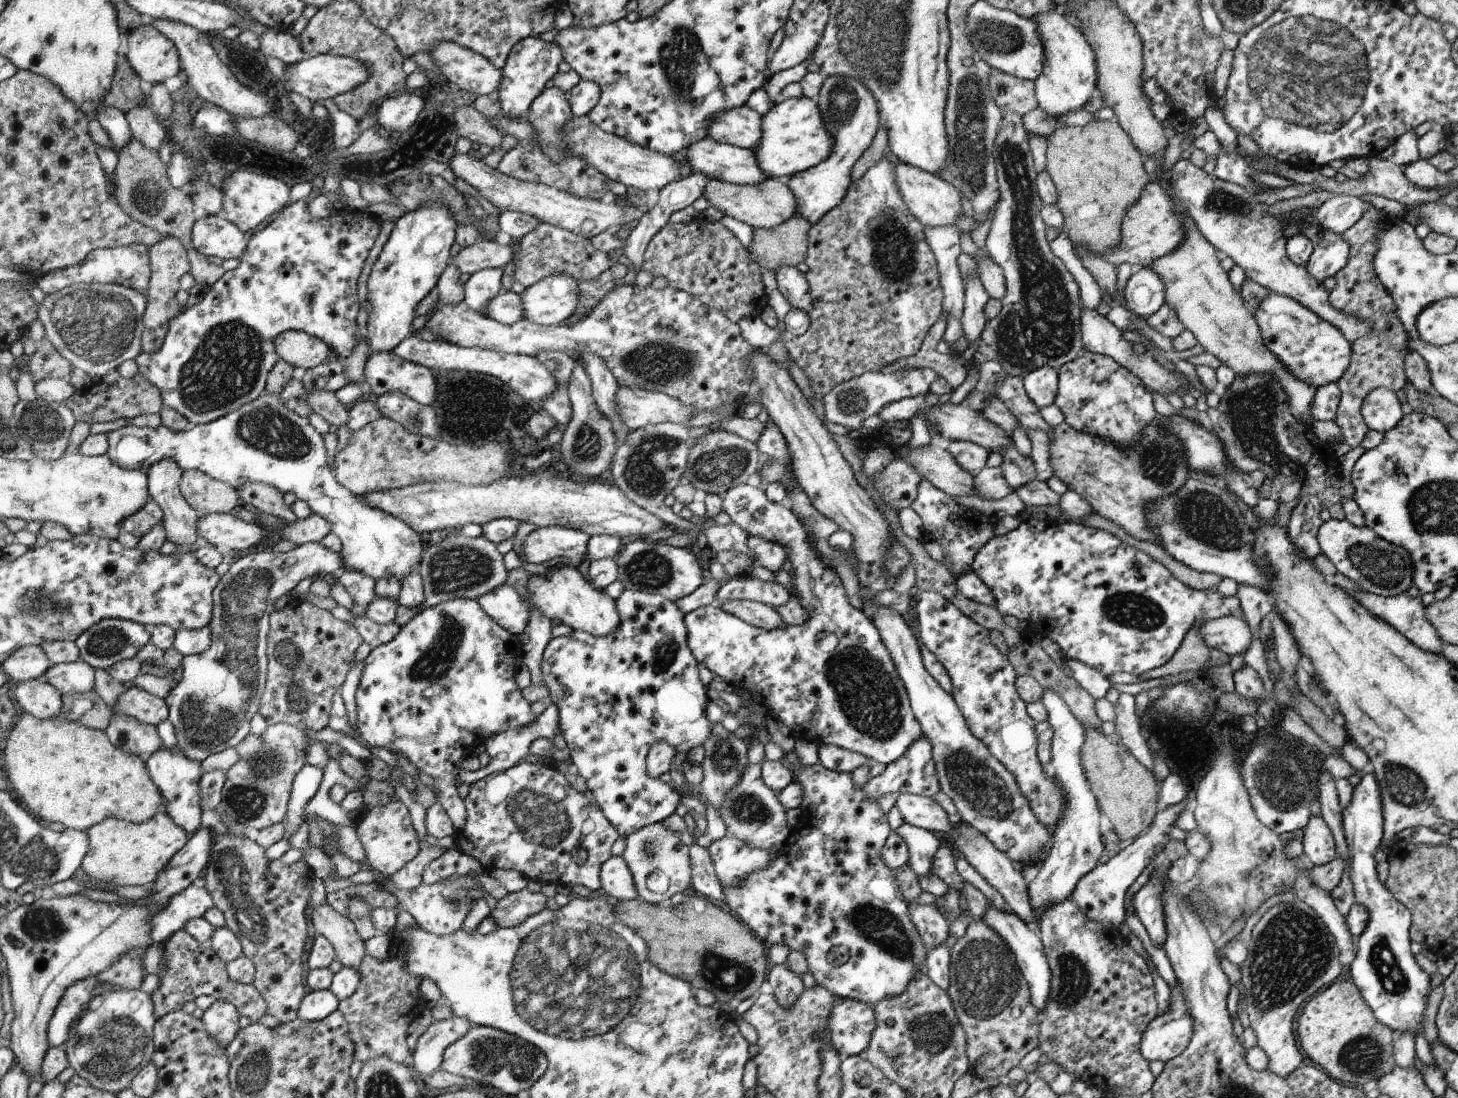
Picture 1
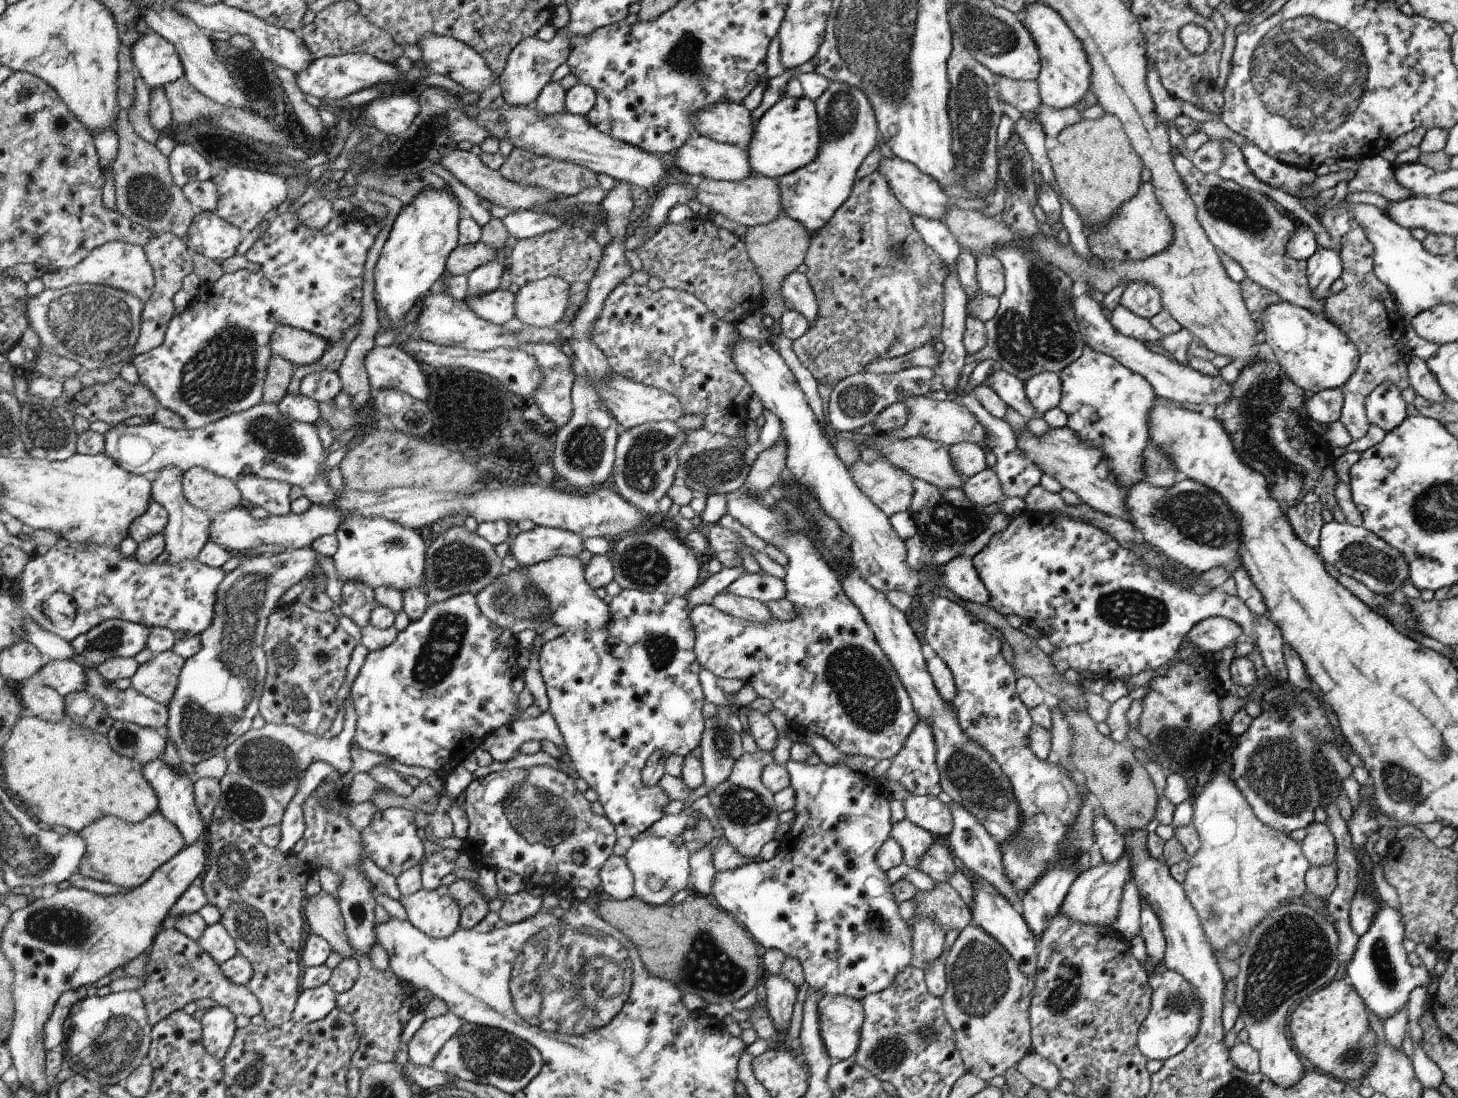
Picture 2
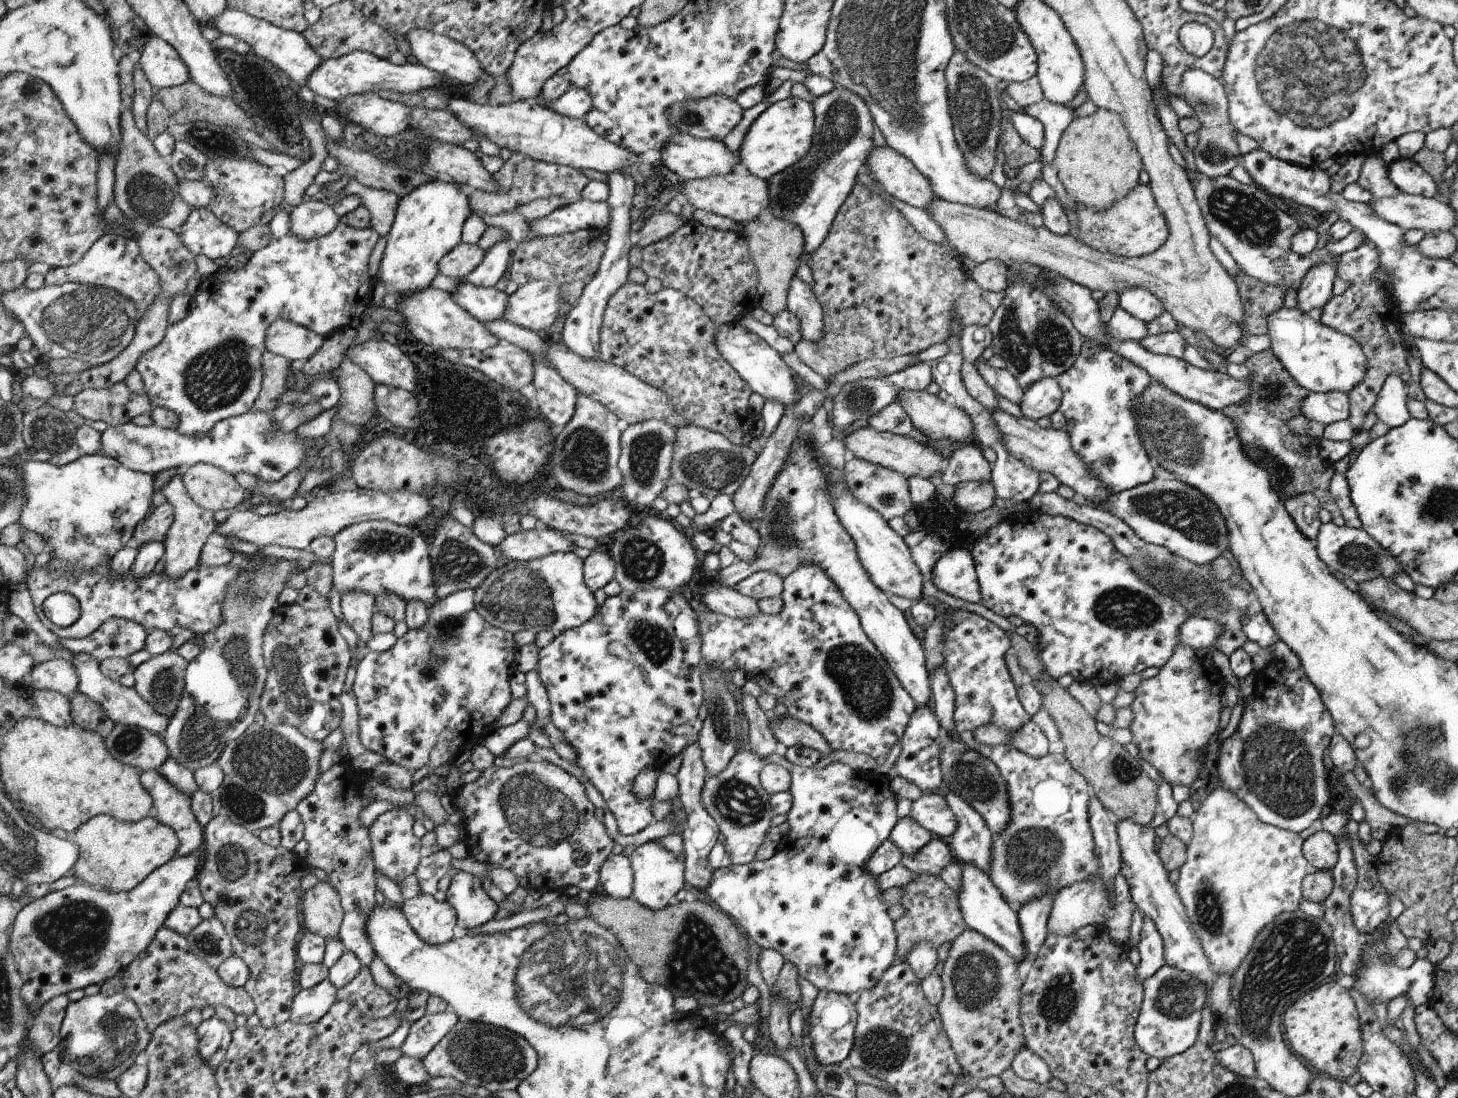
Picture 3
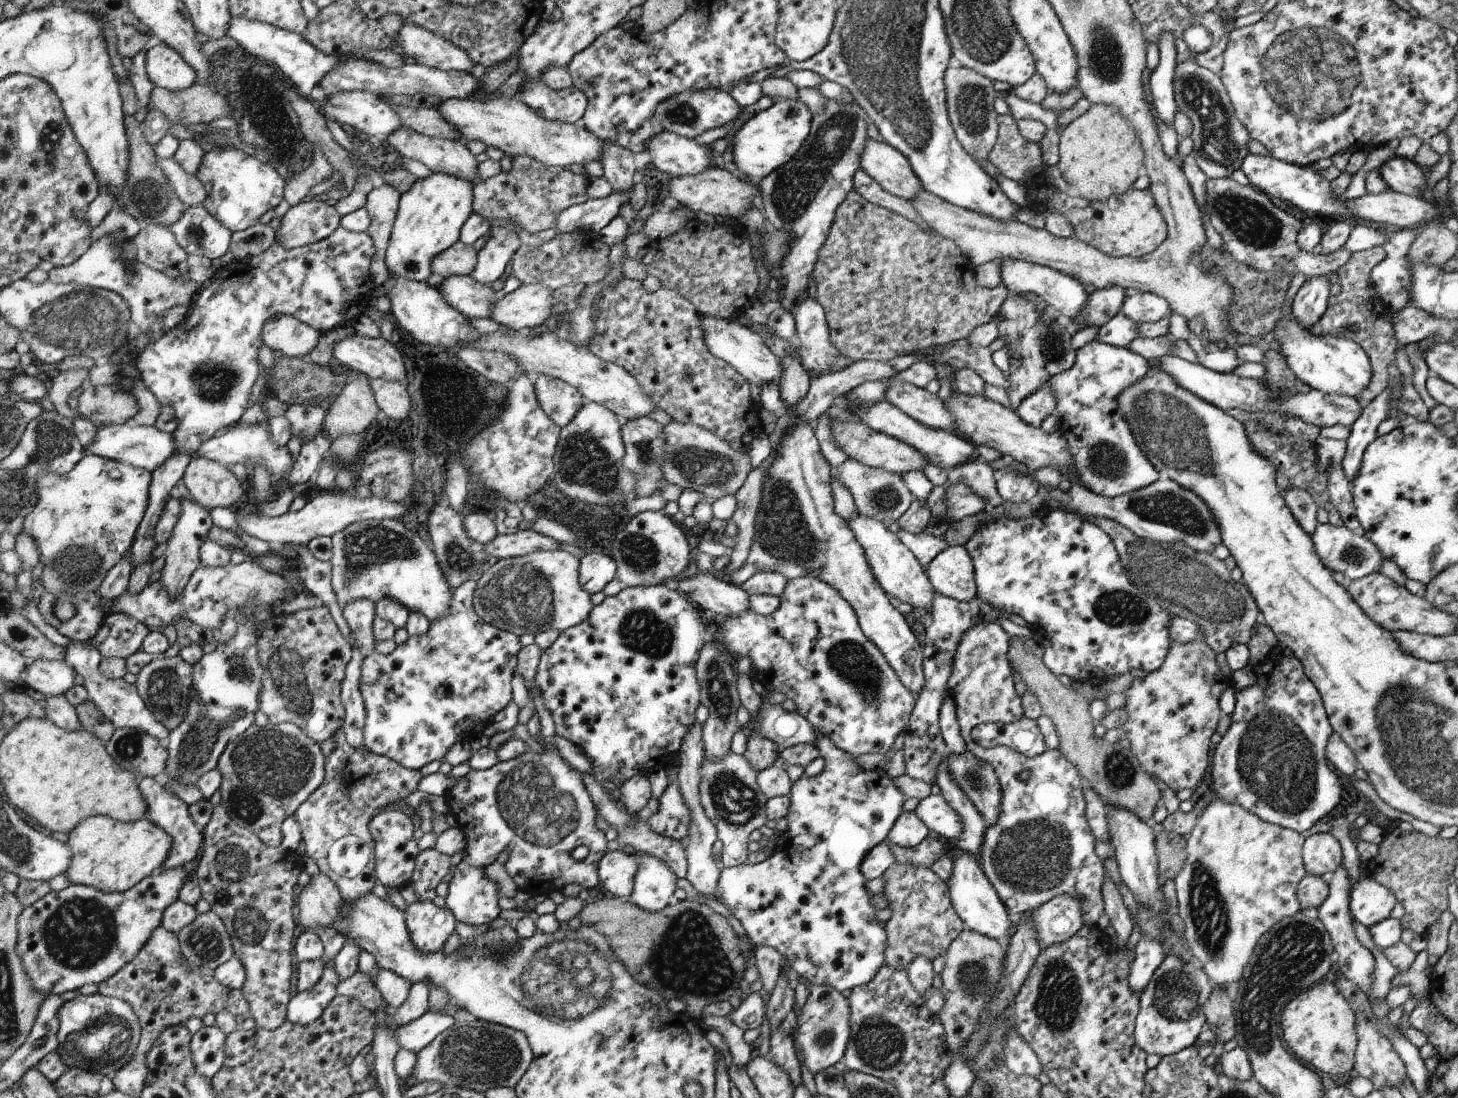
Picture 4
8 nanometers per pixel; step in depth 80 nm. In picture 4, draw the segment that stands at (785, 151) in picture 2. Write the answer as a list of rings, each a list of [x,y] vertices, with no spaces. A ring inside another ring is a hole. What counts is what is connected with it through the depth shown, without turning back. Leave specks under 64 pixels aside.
[[[780,100],[771,108],[758,112],[742,126],[740,132],[734,134],[732,142],[732,160],[738,171],[746,175],[756,185],[767,179],[772,172],[791,163],[795,156],[803,150],[811,134],[811,124],[814,116],[804,102],[797,100]]]

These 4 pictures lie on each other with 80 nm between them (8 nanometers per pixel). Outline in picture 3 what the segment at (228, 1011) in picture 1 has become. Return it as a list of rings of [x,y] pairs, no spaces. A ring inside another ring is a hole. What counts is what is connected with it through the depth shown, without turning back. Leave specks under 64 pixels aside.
[[[215,1015],[204,1020],[196,1029],[199,1034],[200,1058],[208,1068],[216,1071],[224,1061],[231,1044],[233,1029]]]

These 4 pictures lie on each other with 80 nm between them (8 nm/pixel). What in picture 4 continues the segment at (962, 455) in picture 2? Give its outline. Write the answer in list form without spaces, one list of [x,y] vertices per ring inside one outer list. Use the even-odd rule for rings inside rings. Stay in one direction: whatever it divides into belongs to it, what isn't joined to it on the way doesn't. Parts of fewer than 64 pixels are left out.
[[[979,457],[948,470],[948,482],[962,482],[964,486],[972,488],[986,500],[989,508],[1004,502],[996,490],[995,470]]]

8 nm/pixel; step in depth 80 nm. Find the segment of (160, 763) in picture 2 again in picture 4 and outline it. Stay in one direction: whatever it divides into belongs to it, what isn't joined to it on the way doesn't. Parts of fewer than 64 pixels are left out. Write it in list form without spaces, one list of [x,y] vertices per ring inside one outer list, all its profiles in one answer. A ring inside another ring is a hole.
[[[146,776],[141,778],[139,786],[149,805],[146,817],[170,833],[175,840],[171,854],[163,864],[163,869],[185,867],[188,863],[194,862],[200,856],[204,838],[202,830],[191,816],[189,805],[168,790],[162,779]]]

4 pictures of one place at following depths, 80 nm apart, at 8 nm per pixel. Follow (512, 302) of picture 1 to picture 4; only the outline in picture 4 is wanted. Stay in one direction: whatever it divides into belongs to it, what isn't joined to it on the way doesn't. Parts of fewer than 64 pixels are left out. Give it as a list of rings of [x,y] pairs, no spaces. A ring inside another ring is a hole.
[[[471,275],[450,276],[444,279],[439,289],[443,292],[444,300],[470,320],[491,318],[499,303],[497,292],[490,286],[480,284]]]

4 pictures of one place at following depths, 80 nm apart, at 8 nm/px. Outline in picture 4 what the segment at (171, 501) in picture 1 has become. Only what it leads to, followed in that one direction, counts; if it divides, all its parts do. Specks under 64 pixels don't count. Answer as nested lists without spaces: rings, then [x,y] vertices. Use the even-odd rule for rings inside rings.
[[[179,497],[182,512],[172,530],[172,536],[164,545],[163,552],[166,556],[160,582],[166,586],[172,598],[180,596],[188,585],[188,580],[202,566],[202,547],[208,541],[208,533],[213,527],[212,517],[208,508],[203,508],[194,500]]]

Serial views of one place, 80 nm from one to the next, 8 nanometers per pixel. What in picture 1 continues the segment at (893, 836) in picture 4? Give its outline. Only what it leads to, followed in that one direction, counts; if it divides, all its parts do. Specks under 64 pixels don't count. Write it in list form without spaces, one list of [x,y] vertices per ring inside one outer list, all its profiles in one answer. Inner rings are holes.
[[[902,823],[896,833],[908,845],[908,864],[917,876],[926,876],[931,873],[931,860],[940,842],[928,829],[915,827],[908,823]]]

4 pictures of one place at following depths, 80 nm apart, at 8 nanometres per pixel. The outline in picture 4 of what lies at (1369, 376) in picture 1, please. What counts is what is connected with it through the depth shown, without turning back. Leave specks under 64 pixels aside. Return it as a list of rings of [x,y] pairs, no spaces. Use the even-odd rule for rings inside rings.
[[[1381,246],[1353,253],[1348,258],[1348,262],[1336,270],[1340,276],[1342,292],[1338,296],[1330,297],[1326,311],[1320,320],[1311,327],[1312,332],[1317,336],[1332,334],[1332,336],[1342,336],[1356,342],[1368,356],[1373,378],[1370,378],[1370,384],[1366,388],[1362,388],[1355,397],[1358,404],[1362,406],[1362,410],[1376,396],[1380,396],[1389,385],[1388,368],[1390,368],[1390,364],[1396,363],[1396,350],[1399,347],[1398,340],[1394,336],[1394,326],[1392,326],[1395,311],[1380,299],[1371,280],[1372,270],[1380,262],[1383,262],[1384,258],[1386,258],[1386,252]]]

